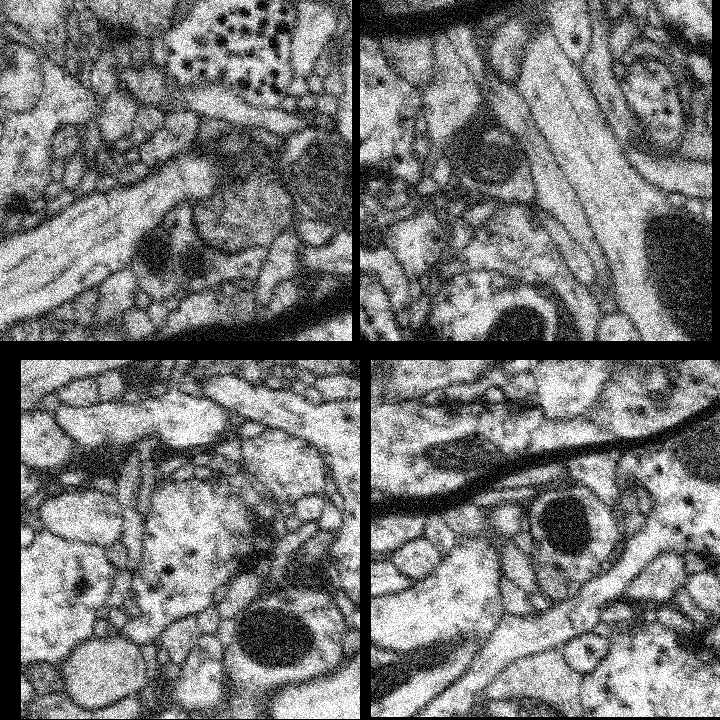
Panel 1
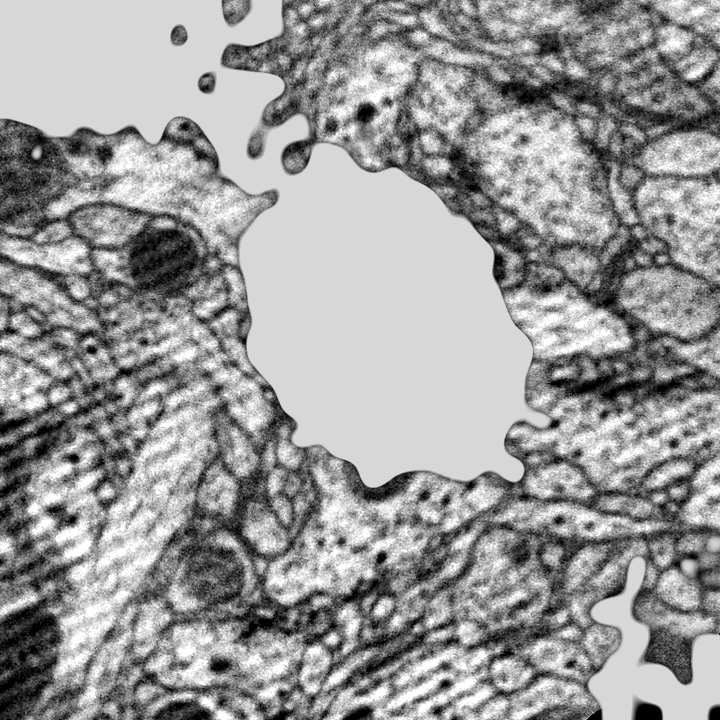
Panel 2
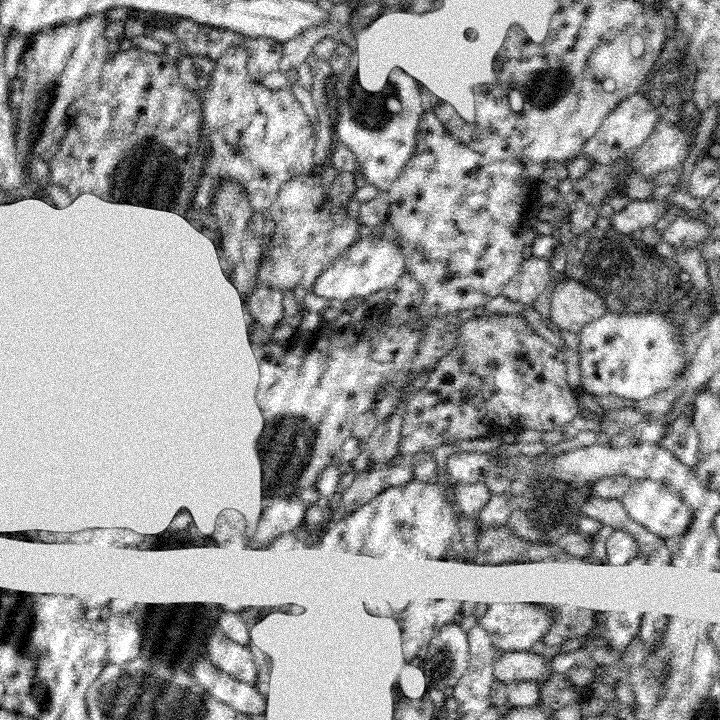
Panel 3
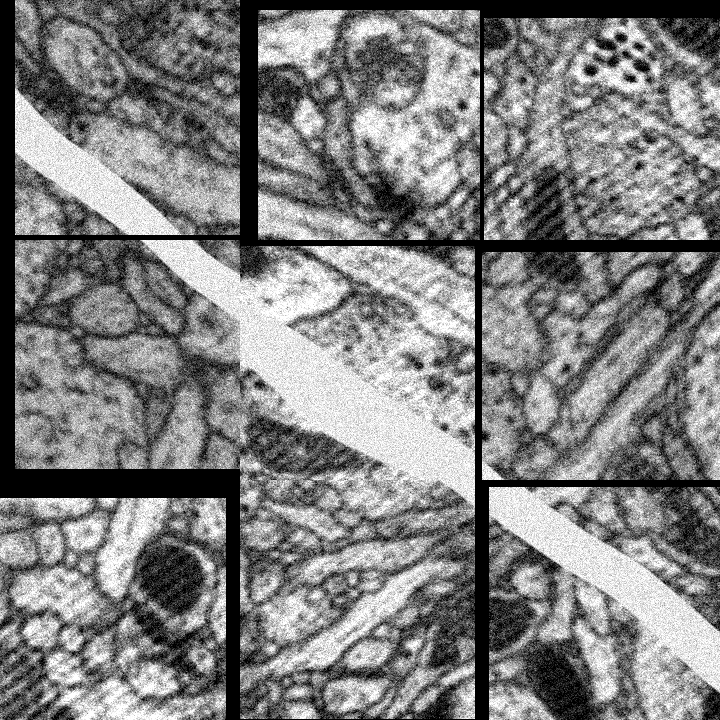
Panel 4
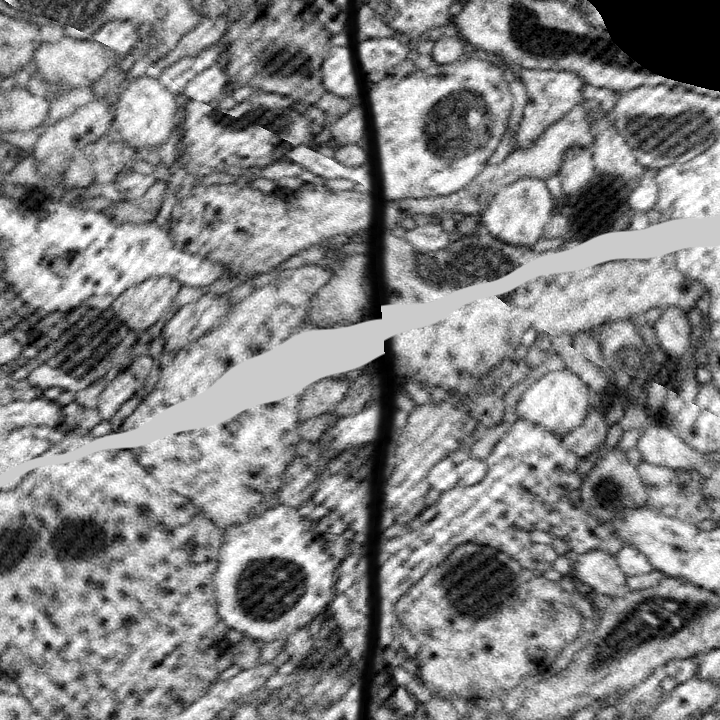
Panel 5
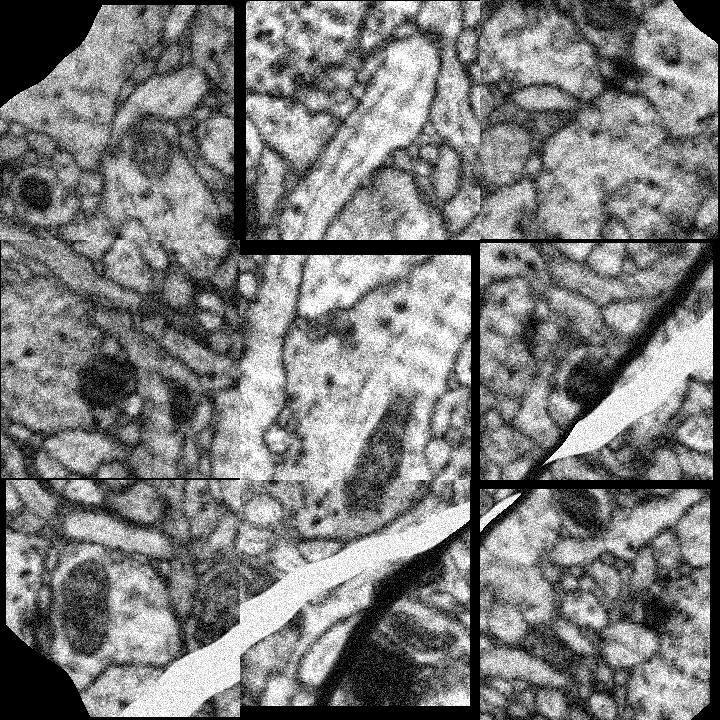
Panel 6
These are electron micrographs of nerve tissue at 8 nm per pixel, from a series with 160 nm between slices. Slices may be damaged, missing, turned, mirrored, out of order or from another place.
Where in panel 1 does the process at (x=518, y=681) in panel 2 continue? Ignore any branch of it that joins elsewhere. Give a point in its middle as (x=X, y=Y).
(x=582, y=654)

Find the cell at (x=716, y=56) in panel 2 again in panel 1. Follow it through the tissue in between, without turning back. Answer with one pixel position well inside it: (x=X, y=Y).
(x=180, y=422)

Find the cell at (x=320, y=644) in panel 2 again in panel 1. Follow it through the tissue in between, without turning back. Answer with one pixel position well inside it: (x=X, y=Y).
(x=381, y=260)

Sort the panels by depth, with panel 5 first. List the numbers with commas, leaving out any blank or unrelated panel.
5, 3, 6, 4, 1, 2

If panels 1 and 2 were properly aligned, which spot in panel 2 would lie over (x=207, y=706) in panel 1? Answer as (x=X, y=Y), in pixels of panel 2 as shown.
(x=545, y=331)

